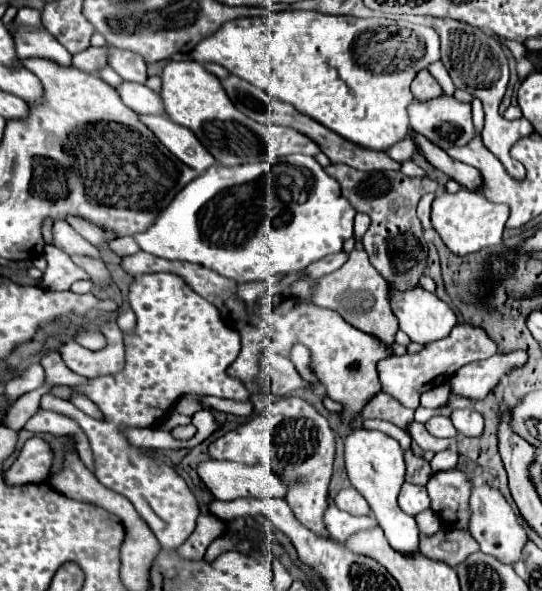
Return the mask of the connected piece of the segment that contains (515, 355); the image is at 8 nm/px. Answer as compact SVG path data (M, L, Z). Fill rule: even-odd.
M511 351L511 355L497 353L489 359L467 363L449 379L451 395L479 401L499 383L501 375L509 373L513 367L523 367L525 359L525 351Z

